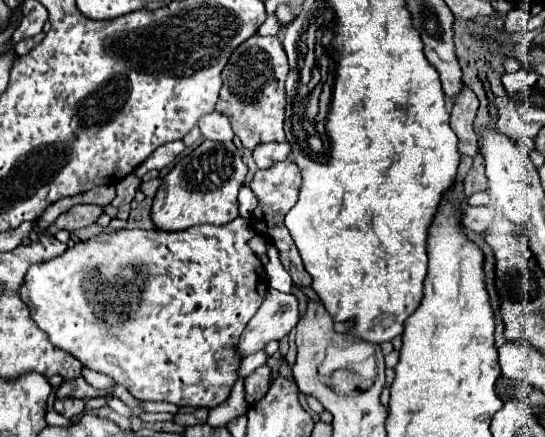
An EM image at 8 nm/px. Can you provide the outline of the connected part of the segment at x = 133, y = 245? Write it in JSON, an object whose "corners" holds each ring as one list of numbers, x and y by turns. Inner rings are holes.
{"corners":[[245,218,223,226,201,224,181,232,117,230,99,234,67,248,61,258,33,264,19,296,57,348,73,354,83,366,111,376,135,398,211,410,229,398,237,382,241,364,237,342,269,288,261,260,247,244,253,236,255,230]]}

